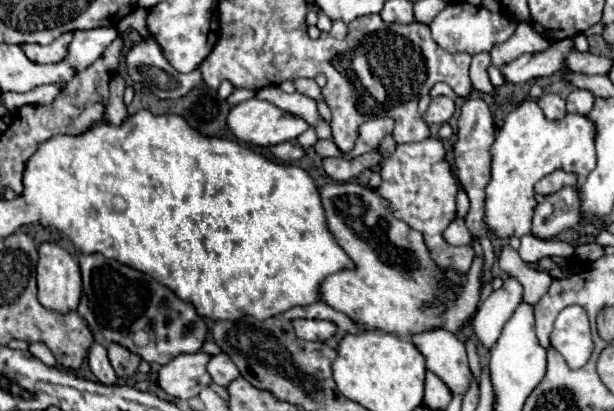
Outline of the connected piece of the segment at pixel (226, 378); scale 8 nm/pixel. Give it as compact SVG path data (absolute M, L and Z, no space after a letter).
M223 352L211 358L207 370L209 370L213 382L219 384L219 386L223 386L223 388L227 388L235 378L241 376L239 370L237 370L237 366L235 366L235 364L231 362L231 358L229 358L227 354L223 354Z

